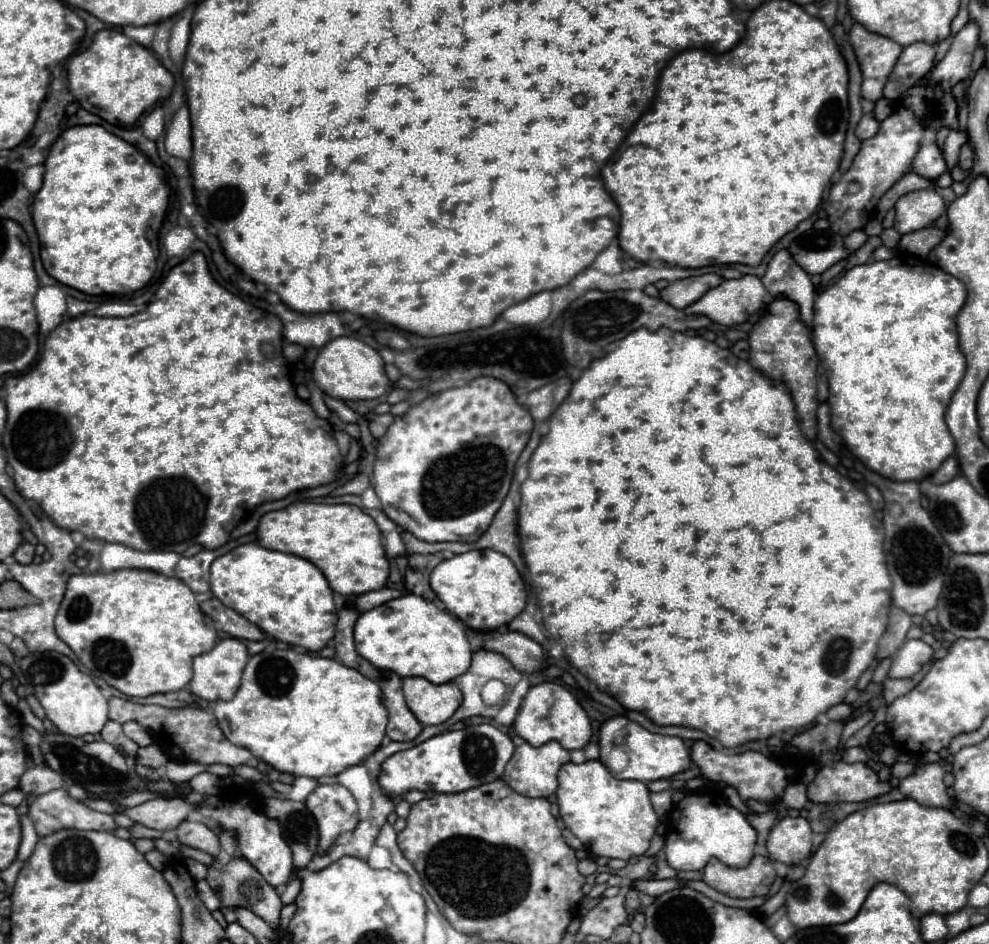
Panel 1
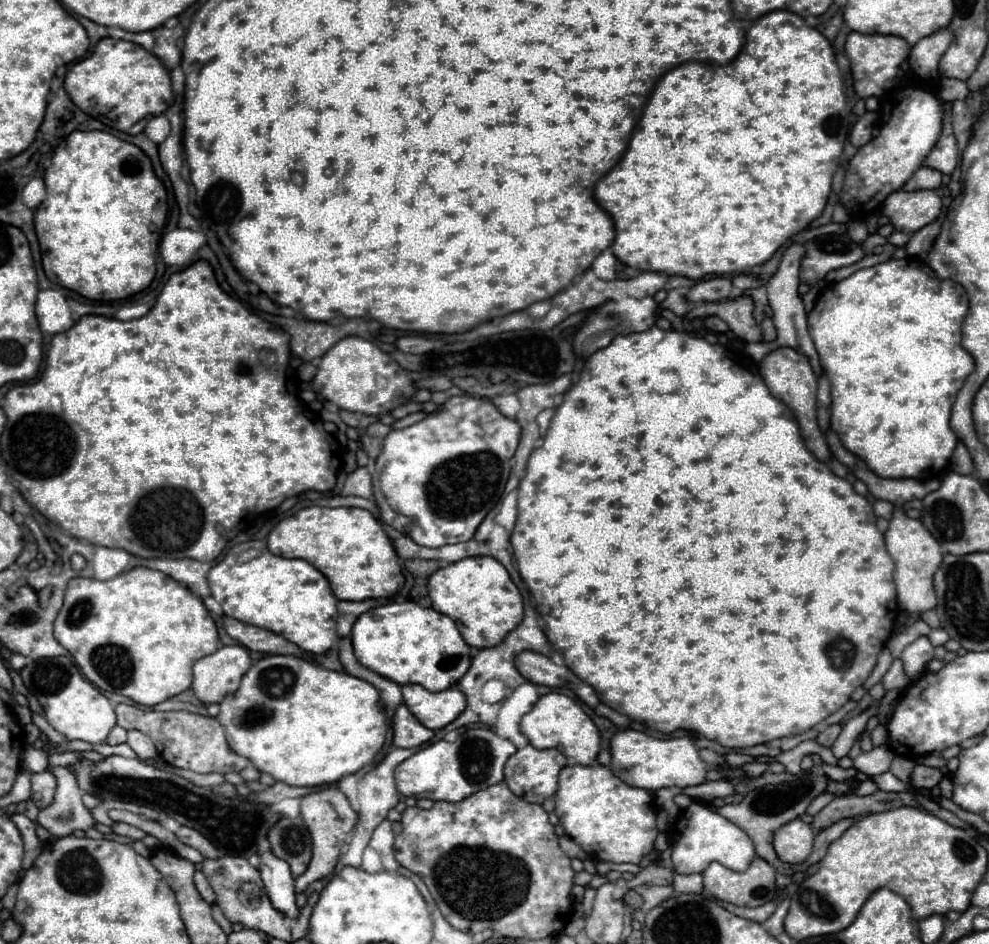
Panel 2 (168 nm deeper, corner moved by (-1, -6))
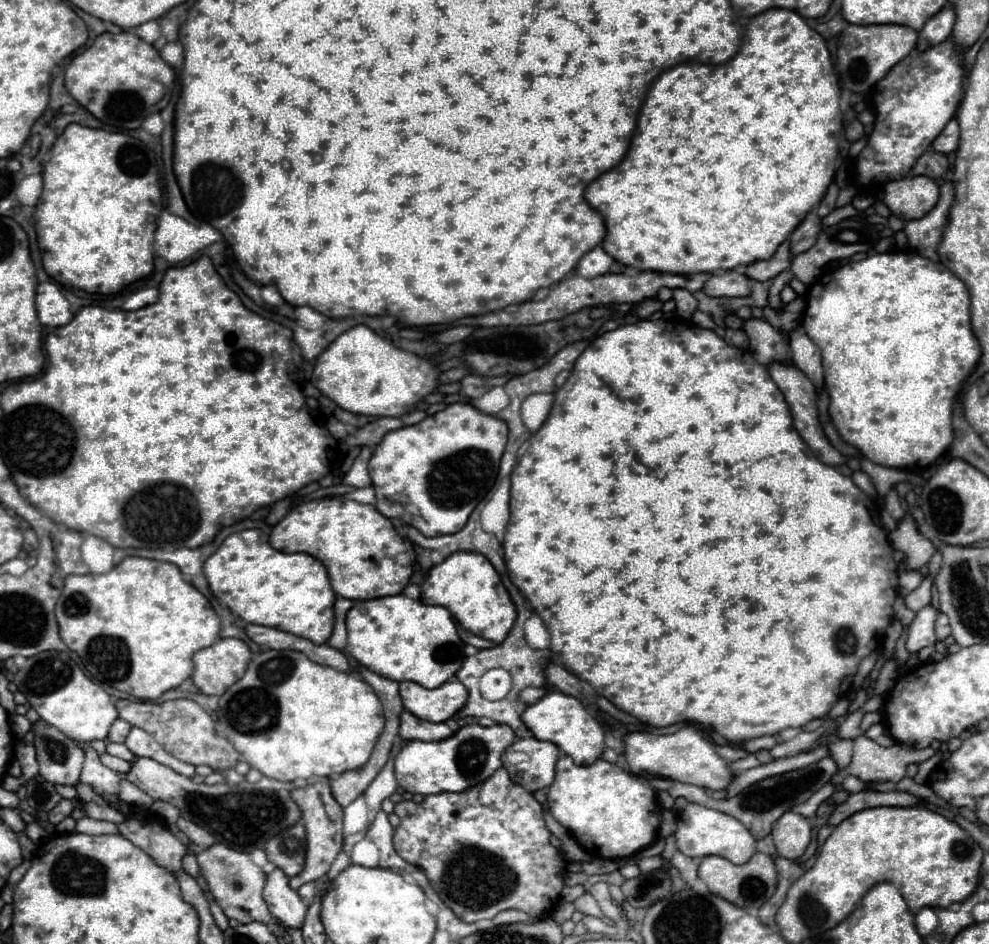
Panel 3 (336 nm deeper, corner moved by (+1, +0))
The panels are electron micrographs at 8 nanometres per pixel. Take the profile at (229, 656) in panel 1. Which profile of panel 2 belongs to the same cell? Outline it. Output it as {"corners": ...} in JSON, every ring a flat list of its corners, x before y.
{"corners":[[243,645,221,647,193,665,191,689,205,705,221,703,227,695,233,695,239,689,239,683,249,667,251,657]]}

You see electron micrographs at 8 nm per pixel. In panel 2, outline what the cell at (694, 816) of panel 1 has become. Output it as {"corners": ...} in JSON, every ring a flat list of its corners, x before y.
{"corners":[[693,801,683,811,681,821,679,821,679,837,673,843,673,855,671,855,671,861,673,861,673,867,677,873,681,873,681,875,703,873,705,867,713,861,717,861,729,869,743,871,753,861,753,857,755,857,755,849,753,849,753,841,747,837,747,833,743,833,743,829,739,829,731,821,727,821,725,817,715,813,705,803]]}

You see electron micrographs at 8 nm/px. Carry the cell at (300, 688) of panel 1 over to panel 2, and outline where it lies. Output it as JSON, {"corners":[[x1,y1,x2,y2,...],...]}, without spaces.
{"corners":[[267,655,251,665,235,695,225,697,217,715,225,729,227,743,235,753,247,757,259,771,287,785,319,787,361,771,383,749,387,735,387,715,379,701,379,691,345,671,329,671,293,655]]}

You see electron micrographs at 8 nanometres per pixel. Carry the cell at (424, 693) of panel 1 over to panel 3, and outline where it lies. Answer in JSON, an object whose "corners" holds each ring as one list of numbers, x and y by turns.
{"corners":[[451,679,435,689,425,689,413,681,401,681,399,695,403,699,403,707,409,713,433,723,451,719,467,701,465,685,457,679]]}

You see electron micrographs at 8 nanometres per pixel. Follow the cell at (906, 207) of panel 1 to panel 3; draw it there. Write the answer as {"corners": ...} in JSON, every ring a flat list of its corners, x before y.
{"corners":[[907,175,897,181,889,181,883,189,883,203,903,221,921,219,927,215,939,199,939,187,925,175]]}

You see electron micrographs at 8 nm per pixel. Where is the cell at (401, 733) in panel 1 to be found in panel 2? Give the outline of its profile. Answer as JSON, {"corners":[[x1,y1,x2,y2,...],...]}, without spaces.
{"corners":[[399,705,393,715,393,745,395,747,419,747,433,737,433,731,423,727,407,709,407,705]]}

